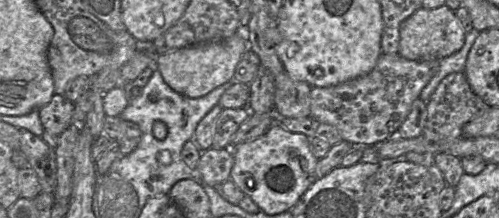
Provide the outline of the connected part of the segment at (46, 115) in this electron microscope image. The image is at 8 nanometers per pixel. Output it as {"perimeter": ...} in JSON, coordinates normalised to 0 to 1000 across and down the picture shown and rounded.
{"perimeter":[[[110,427],[104,454],[78,500],[88,592],[114,624],[142,569],[146,514],[148,468],[118,427]]]}

